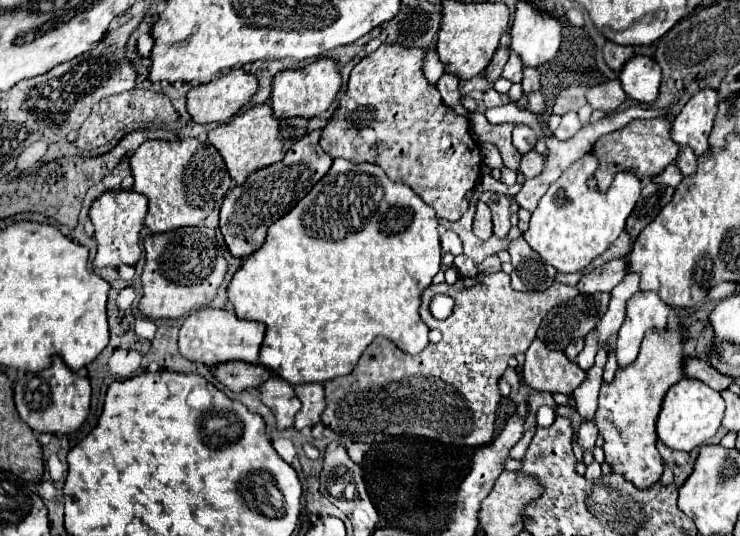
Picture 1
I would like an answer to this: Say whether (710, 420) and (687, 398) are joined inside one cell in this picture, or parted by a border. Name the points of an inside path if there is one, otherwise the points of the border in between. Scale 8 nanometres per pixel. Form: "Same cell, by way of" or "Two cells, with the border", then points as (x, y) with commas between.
Same cell, by way of (699, 412)

